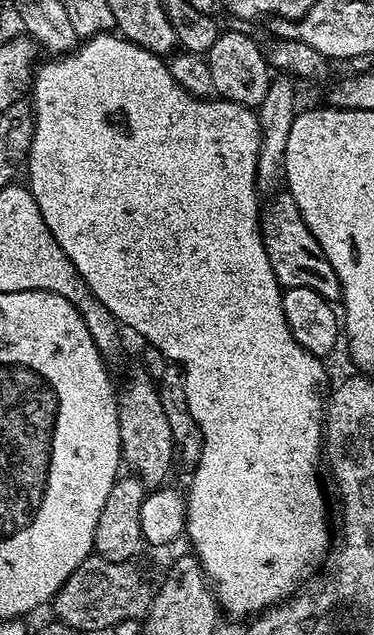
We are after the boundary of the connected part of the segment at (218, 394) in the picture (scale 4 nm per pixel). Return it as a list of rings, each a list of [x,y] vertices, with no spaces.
[[[116,32],[96,34],[93,38],[81,41],[71,53],[48,61],[52,62],[35,71],[30,87],[36,123],[32,149],[26,159],[28,191],[34,196],[46,220],[46,228],[50,228],[62,252],[66,252],[82,280],[86,280],[90,292],[94,292],[94,296],[98,296],[98,300],[110,308],[121,327],[128,329],[129,326],[134,333],[145,338],[143,341],[147,345],[159,348],[168,357],[169,363],[182,367],[186,404],[190,404],[190,416],[194,416],[204,441],[200,458],[194,463],[193,470],[196,471],[192,474],[192,483],[186,489],[186,538],[192,541],[191,553],[199,558],[223,613],[225,610],[236,618],[244,618],[247,614],[259,615],[285,598],[292,597],[301,583],[311,579],[321,569],[330,554],[330,534],[328,538],[328,502],[324,499],[324,486],[320,483],[326,409],[325,363],[306,352],[306,348],[294,340],[286,324],[282,287],[274,276],[274,268],[270,268],[264,238],[260,235],[262,202],[259,202],[261,199],[256,189],[260,144],[257,111],[236,102],[212,102],[211,97],[191,95],[180,86],[178,80],[174,80],[169,63],[161,55],[120,37]]]

